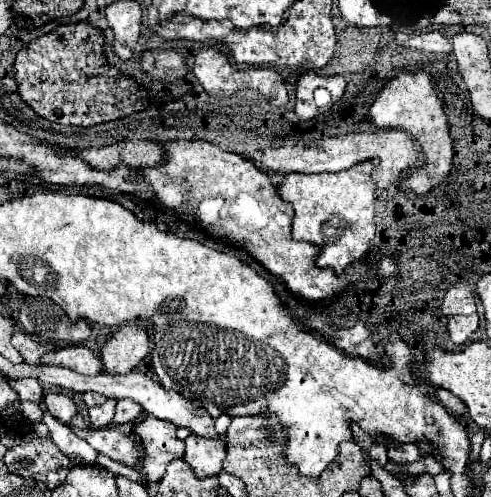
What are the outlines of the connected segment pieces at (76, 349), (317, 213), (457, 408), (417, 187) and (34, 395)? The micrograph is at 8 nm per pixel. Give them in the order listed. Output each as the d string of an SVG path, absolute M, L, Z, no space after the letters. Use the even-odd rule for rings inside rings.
M77 345L61 347L53 353L47 353L41 363L75 369L81 375L99 375L103 371L103 365L99 361L99 357L95 353L91 353L91 349Z
M375 161L359 163L347 171L339 173L289 173L285 181L279 187L279 195L283 201L293 205L293 239L295 241L307 241L317 245L319 257L317 263L321 269L329 267L335 271L335 275L341 275L351 263L361 261L371 247L371 241L375 237L375 183L371 179L371 171L375 169Z
M437 389L437 399L441 401L441 405L443 405L451 415L463 415L465 403L463 403L459 397L451 395L451 391L447 391L447 389Z
M425 71L417 73L399 73L393 77L377 95L373 105L369 107L369 121L377 125L379 129L403 129L413 135L413 139L421 145L423 155L425 155L425 165L413 171L405 179L405 189L403 191L413 191L417 195L427 193L429 189L435 187L437 181L443 181L445 171L451 169L453 161L453 141L449 137L449 123L447 115L443 111L441 99L433 91L431 75Z
M9 379L9 383L19 393L21 401L39 403L43 397L43 389L41 389L39 381L35 381L35 379Z

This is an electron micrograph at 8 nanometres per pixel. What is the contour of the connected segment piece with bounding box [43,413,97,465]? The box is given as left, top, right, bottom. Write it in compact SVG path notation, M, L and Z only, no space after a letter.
M49 413L43 415L43 423L49 427L51 437L55 441L55 445L61 449L61 453L65 453L67 457L81 457L81 463L85 465L95 465L95 457L97 451L83 439L79 439L69 425L59 425L59 421L55 421L55 417L51 417Z

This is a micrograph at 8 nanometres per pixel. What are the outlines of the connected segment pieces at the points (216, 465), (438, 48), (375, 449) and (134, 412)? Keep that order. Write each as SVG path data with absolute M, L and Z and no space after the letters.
M189 435L185 439L185 455L183 459L189 463L193 473L199 479L219 475L221 473L221 463L225 459L225 441L221 439L205 439L199 435Z
M427 33L427 35L413 35L413 47L419 51L431 51L431 53L449 53L451 49L443 49L443 33Z
M374 443L368 452L370 458L376 460L381 466L389 461L387 457L387 447L382 443Z
M123 399L123 401L117 401L117 407L115 407L115 417L113 417L113 423L115 425L123 425L123 423L131 423L133 419L137 419L139 415L143 413L143 409L135 403L135 401L129 401L129 399Z

